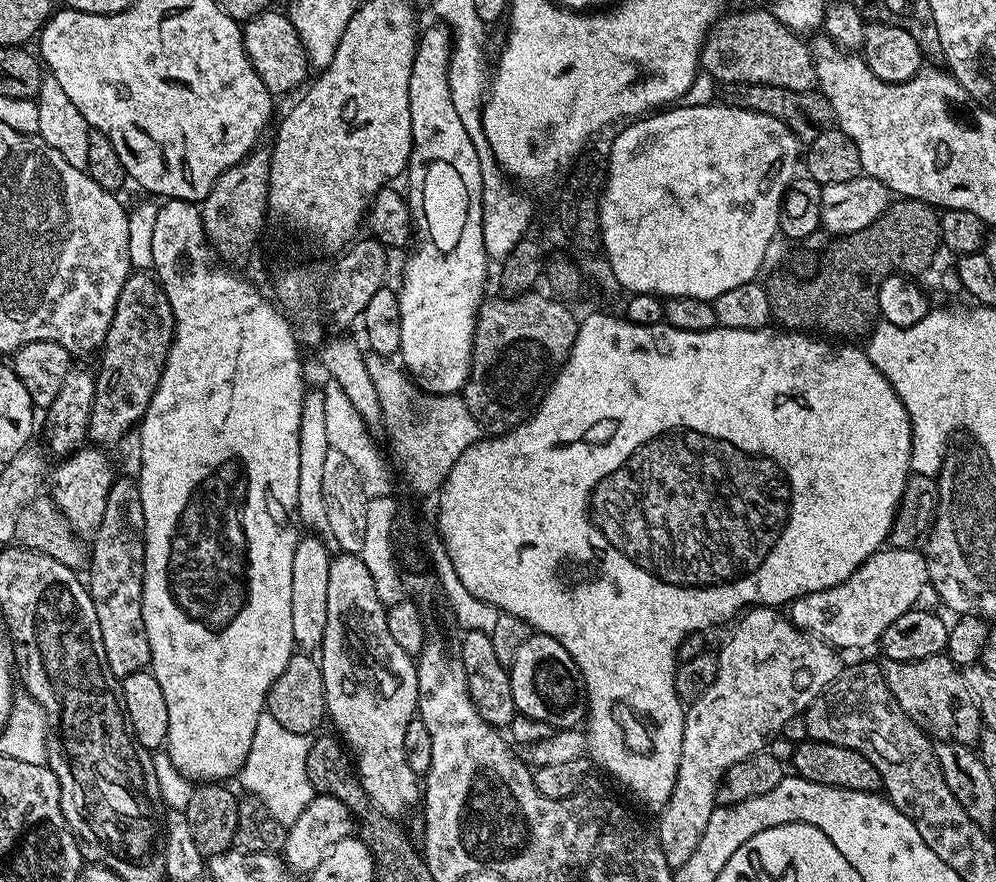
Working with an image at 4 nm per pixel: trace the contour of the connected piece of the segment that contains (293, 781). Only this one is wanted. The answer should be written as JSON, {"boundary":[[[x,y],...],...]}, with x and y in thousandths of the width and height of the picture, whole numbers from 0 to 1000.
{"boundary":[[[263,810],[255,828],[255,839],[251,841],[251,855],[247,855],[247,864],[239,876],[239,885],[246,893],[244,897],[259,904],[267,918],[271,918],[271,923],[275,923],[275,927],[286,937],[295,933],[315,901],[313,888],[307,878],[310,842],[309,834],[283,828],[281,820],[275,819],[273,812]]]}

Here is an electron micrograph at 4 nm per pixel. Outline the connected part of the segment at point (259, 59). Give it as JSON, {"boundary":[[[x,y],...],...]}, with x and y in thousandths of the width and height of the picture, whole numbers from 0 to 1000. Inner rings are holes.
{"boundary":[[[270,11],[259,16],[255,23],[244,28],[245,51],[247,61],[263,93],[274,110],[281,111],[284,104],[293,104],[301,94],[304,96],[310,90],[311,69],[306,59],[306,52],[293,27],[292,17]]]}

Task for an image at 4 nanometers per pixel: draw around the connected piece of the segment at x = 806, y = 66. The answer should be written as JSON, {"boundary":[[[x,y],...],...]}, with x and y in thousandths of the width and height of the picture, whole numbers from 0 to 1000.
{"boundary":[[[774,11],[767,14],[739,14],[736,18],[728,17],[719,24],[711,37],[706,54],[703,56],[702,76],[713,83],[720,93],[727,95],[768,95],[785,98],[789,102],[816,103],[819,94],[819,70],[815,67],[815,56],[806,50],[800,37],[794,36]]]}

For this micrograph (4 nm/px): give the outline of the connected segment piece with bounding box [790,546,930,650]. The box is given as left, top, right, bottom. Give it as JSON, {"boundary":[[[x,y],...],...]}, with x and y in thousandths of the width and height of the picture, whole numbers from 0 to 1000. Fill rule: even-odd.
{"boundary":[[[889,619],[884,625],[878,627],[857,651],[841,664],[814,671],[808,676],[802,676],[793,686],[793,702],[798,712],[811,718],[812,721],[826,726],[829,730],[834,730],[840,737],[847,735],[871,735],[883,731],[884,721],[898,705],[898,701],[906,701],[914,690],[921,688],[924,675],[928,667],[933,666],[932,656],[932,632],[927,625],[920,621],[898,621]]]}

